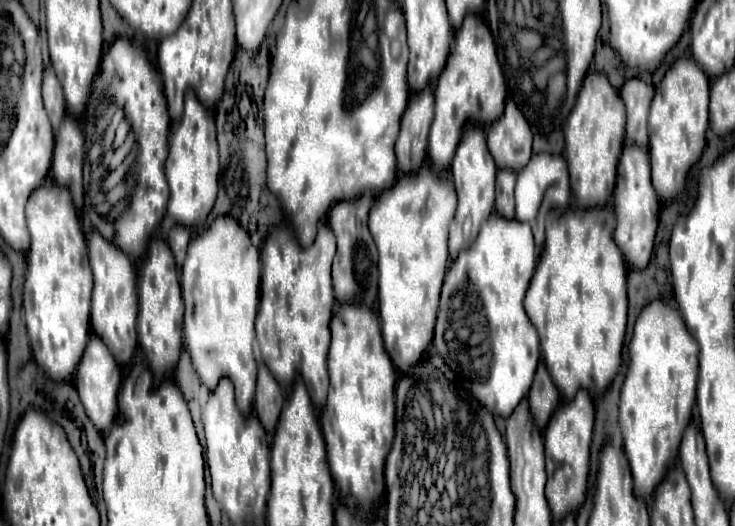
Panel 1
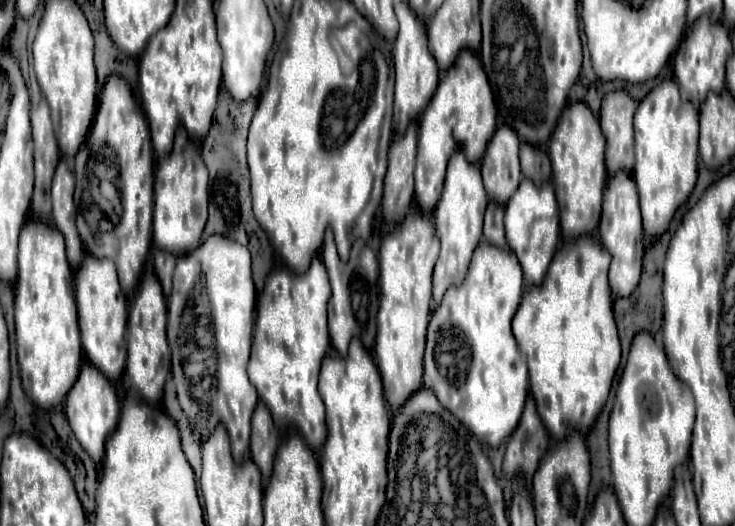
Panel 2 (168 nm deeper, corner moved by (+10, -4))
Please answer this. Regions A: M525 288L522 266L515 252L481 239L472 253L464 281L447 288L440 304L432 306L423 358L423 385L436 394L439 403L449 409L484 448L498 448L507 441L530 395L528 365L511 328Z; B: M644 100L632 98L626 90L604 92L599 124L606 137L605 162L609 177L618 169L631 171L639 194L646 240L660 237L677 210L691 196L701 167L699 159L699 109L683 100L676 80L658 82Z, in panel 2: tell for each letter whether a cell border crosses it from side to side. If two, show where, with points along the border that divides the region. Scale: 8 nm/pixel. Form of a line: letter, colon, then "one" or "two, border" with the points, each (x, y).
A: one
B: two, border (638, 100), (632, 119), (634, 162), (631, 170)

